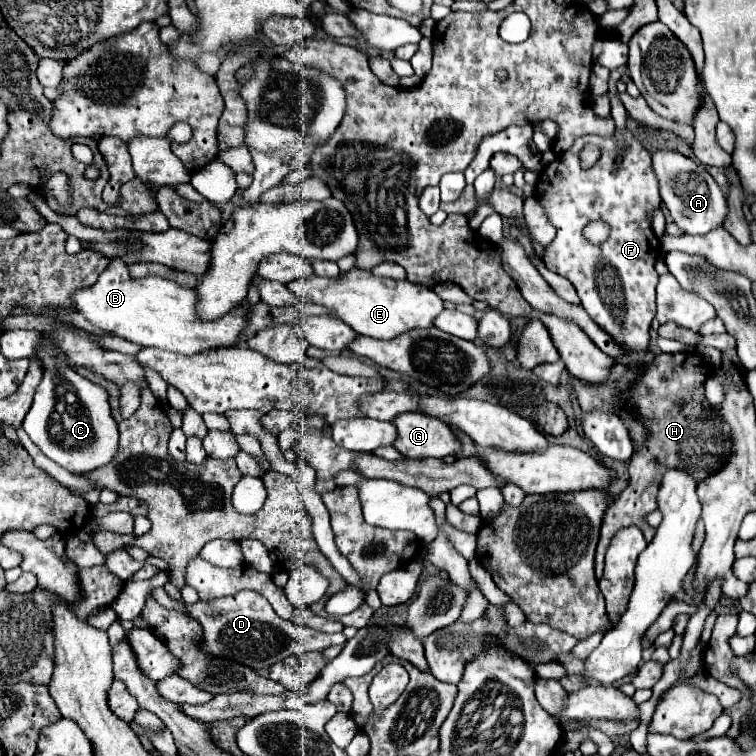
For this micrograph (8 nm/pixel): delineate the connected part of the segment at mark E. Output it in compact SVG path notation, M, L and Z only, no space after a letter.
M348 270L336 278L298 278L286 284L302 302L312 302L328 308L336 318L346 322L356 334L372 338L394 338L412 328L432 326L432 320L442 312L442 300L434 290L408 280L378 278L370 270Z

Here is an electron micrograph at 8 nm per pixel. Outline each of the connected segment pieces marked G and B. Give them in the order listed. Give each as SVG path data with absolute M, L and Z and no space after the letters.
M400 414L394 426L398 434L392 446L404 458L444 458L460 450L450 426L426 414Z
M120 260L110 262L96 284L76 290L70 300L74 304L74 310L80 312L94 328L136 342L140 346L152 346L178 354L196 354L208 348L236 346L238 334L244 330L248 318L248 312L238 306L216 322L204 322L196 316L194 310L194 290L182 288L176 282L158 276L134 280L130 278L128 266Z

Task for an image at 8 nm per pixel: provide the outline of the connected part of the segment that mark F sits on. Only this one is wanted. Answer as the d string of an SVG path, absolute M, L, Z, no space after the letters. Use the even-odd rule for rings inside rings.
M630 130L618 132L612 138L600 138L600 136L580 136L572 150L558 156L556 162L548 164L544 172L540 174L540 182L536 186L536 196L546 206L550 222L556 226L556 238L552 244L544 250L544 264L558 272L560 276L568 278L584 306L584 310L618 342L618 346L624 348L626 354L636 352L648 352L650 344L650 322L656 314L656 282L658 274L654 270L654 262L660 254L660 240L656 238L654 230L650 228L650 210L660 206L660 194L658 194L658 178L654 178L654 170L650 170L650 154L644 150L644 146L632 136ZM586 144L594 144L600 148L600 158L592 168L584 168L580 162L580 152ZM622 154L622 168L614 168L614 158ZM594 220L608 222L612 232L610 238L602 246L588 244L582 236L582 228Z

